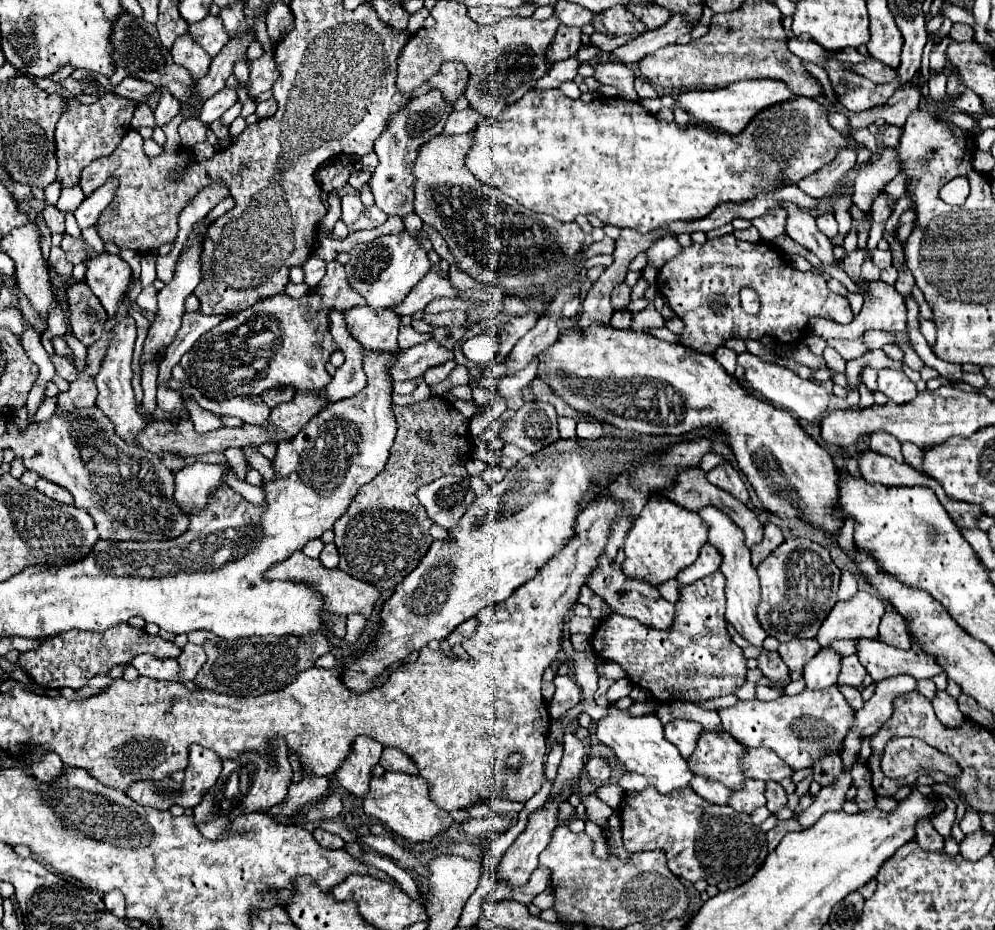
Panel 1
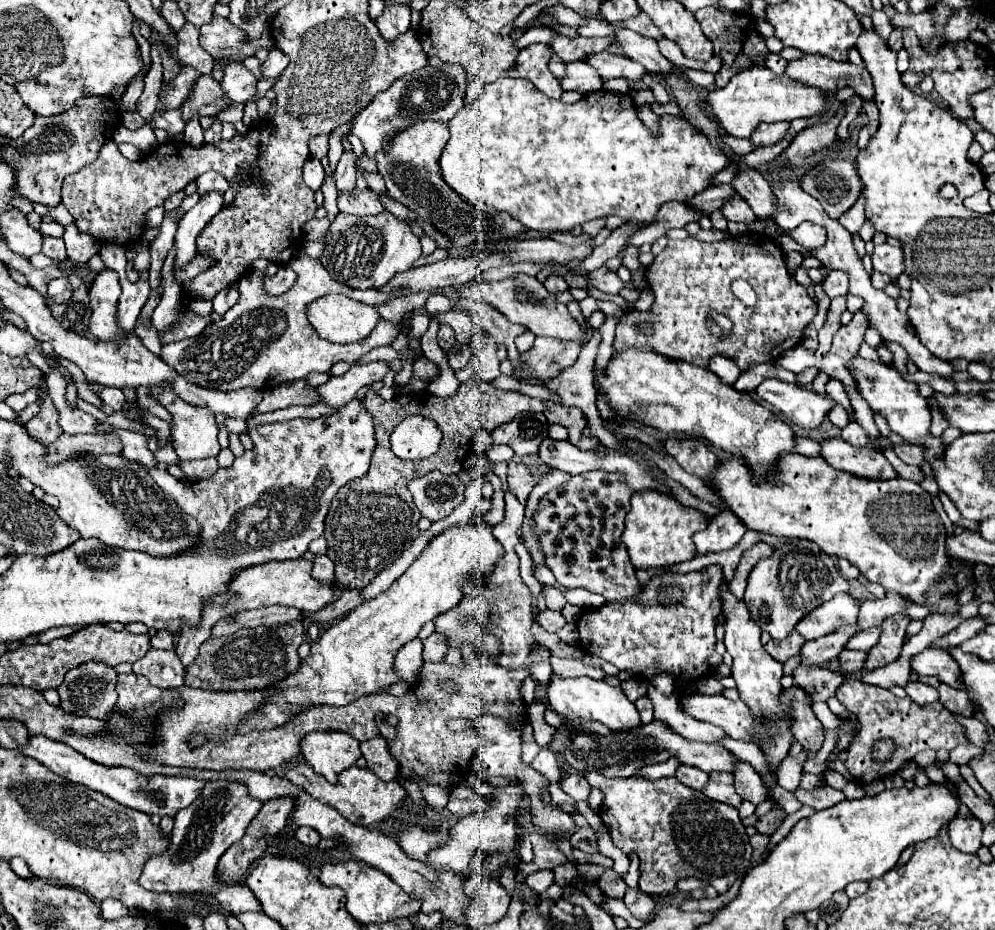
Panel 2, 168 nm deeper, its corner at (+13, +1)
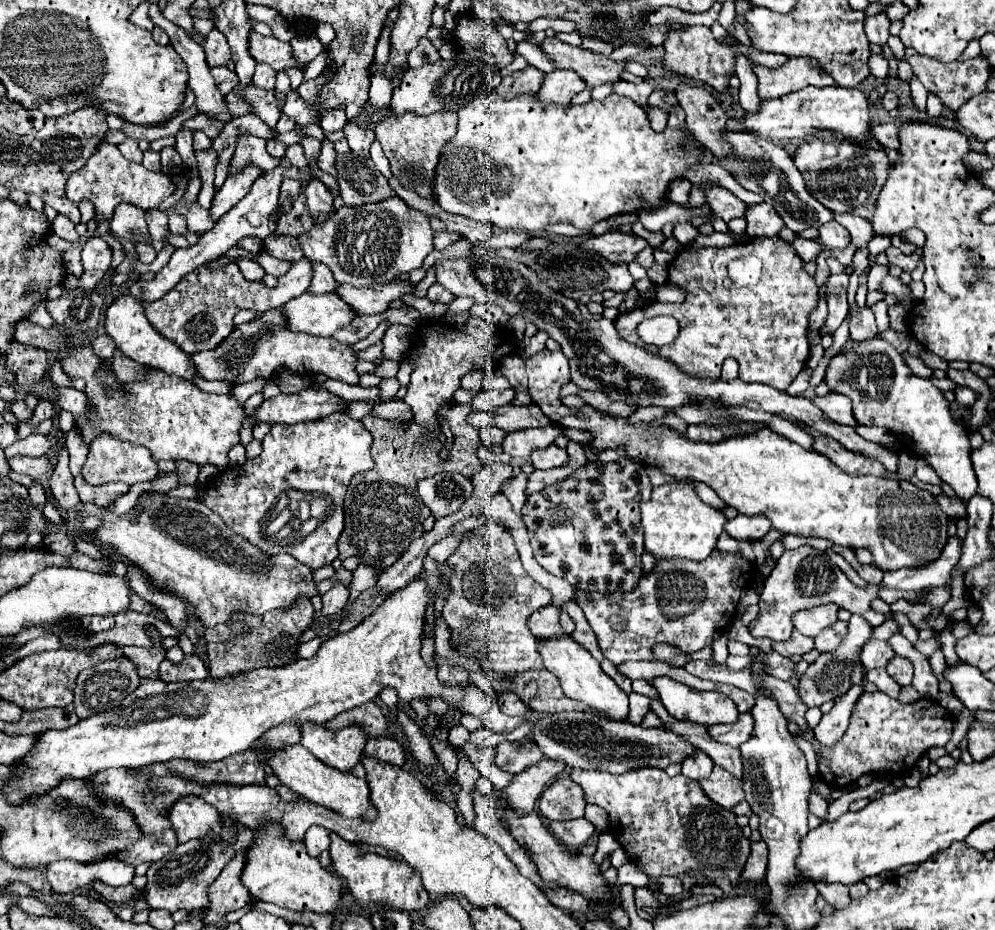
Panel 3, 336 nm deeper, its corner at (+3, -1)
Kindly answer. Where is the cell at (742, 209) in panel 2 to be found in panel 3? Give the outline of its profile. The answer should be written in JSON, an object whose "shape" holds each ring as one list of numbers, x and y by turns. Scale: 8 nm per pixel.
{"shape":[[710,187,710,189,706,189,706,203,714,211,714,215,724,219,726,223,730,219,744,217,746,209,748,209,748,205,744,201,740,201,734,193,730,193,724,187]]}

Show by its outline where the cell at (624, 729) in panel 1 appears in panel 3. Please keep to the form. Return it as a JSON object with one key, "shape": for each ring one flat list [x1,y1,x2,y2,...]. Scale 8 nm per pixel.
{"shape":[[568,635,552,637,552,639,546,639,546,643,542,647,538,647,538,651,544,659,544,667,558,677,566,697,586,703,588,707,596,709,598,713,608,715,612,721,628,719,628,695,614,683,614,679,610,679,602,671,600,663,584,647,580,647,574,639,570,639]]}

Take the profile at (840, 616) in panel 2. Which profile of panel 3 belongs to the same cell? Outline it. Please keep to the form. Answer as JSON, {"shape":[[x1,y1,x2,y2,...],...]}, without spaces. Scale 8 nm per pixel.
{"shape":[[834,603,812,607,812,609,802,609,794,615,794,627,802,635,816,637,822,629,826,629,838,621,838,611,840,611,840,607,834,607]]}

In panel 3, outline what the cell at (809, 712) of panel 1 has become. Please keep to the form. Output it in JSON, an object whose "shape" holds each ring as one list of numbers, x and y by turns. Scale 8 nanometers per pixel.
{"shape":[[668,677,654,679,652,685,660,693,660,701,664,703,666,711,678,721,716,725,734,723,740,717,734,701,720,691,698,691]]}

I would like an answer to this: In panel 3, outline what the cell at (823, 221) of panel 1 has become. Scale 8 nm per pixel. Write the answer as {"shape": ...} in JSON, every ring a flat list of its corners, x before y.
{"shape":[[834,221,824,223,824,225,818,229,818,233,820,233,818,239,820,239,820,243,822,243,824,247,844,249,844,247,850,245,850,235,848,235,848,231,846,231,840,223,834,223]]}

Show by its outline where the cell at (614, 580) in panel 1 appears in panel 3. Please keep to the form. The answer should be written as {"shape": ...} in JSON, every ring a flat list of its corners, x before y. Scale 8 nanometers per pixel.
{"shape":[[622,459,612,463,588,461,576,473,566,477,562,483,556,483,540,493,534,493,524,505,522,515,528,527,530,545,534,549,536,561,552,575,564,577,570,585,582,591,632,591,642,579,642,525,640,525,640,501,650,497,652,485,638,461]]}

